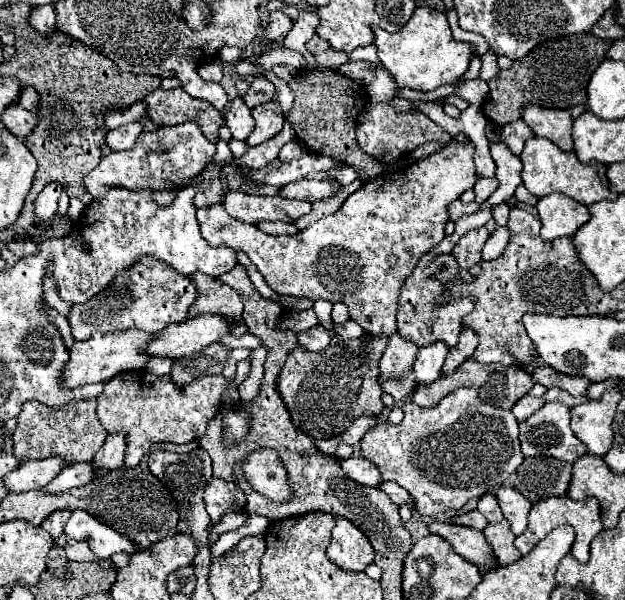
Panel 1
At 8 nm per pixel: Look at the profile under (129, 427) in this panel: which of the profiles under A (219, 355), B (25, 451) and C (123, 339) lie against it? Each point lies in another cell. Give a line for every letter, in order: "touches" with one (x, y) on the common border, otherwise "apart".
A: touches (191, 380)
B: touches (99, 419)
C: touches (124, 371)

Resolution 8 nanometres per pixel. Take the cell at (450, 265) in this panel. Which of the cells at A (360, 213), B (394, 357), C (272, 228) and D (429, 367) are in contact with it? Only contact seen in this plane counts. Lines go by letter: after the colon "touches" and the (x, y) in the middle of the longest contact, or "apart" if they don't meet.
A: touches (398, 296)
B: touches (407, 339)
C: apart
D: touches (436, 342)

